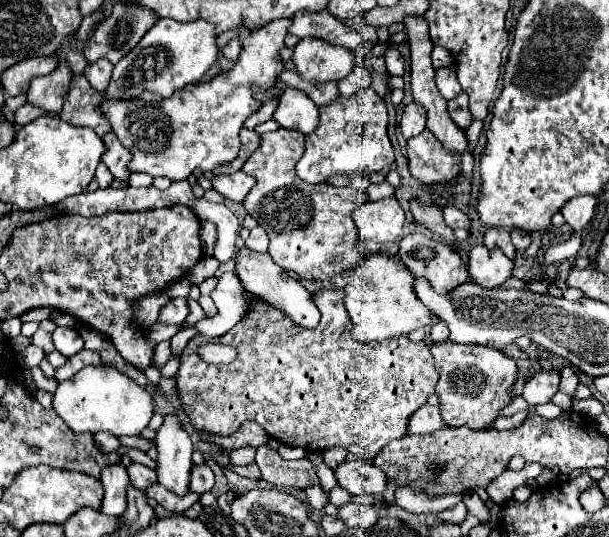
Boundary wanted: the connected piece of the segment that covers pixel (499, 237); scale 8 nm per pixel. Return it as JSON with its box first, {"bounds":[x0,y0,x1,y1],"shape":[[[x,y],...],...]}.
{"bounds":[483,228,516,259],"shape":[[[488,228],[483,237],[483,244],[486,247],[502,249],[504,255],[508,255],[510,259],[514,259],[514,255],[516,255],[516,249],[514,249],[514,245],[510,241],[510,232],[503,228]]]}

